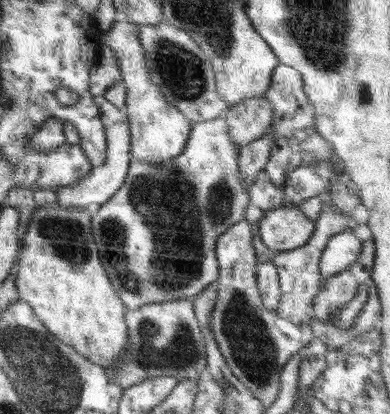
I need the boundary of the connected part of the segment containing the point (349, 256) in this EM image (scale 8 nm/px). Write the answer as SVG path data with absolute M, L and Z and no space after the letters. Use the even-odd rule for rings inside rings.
M351 229L334 234L328 241L324 254L321 255L319 263L321 277L326 279L348 269L359 258L362 245L363 242Z

